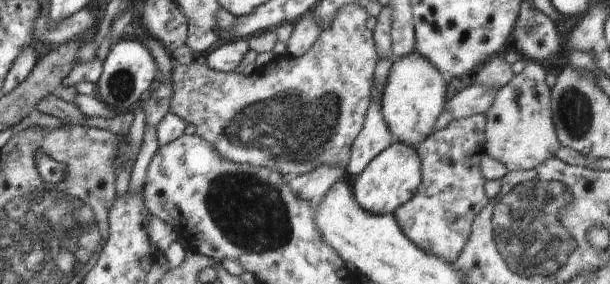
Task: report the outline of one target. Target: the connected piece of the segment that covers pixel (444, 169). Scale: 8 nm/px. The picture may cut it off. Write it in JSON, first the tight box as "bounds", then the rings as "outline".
{"bounds":[393,114,489,264],"outline":[[[484,114],[450,120],[444,129],[432,132],[420,145],[414,147],[421,161],[421,184],[416,190],[416,195],[395,209],[393,213],[400,229],[412,243],[433,256],[444,258],[450,264],[464,249],[471,234],[474,218],[489,202],[484,191],[486,180],[479,168],[480,158],[485,155],[484,128]]]}

